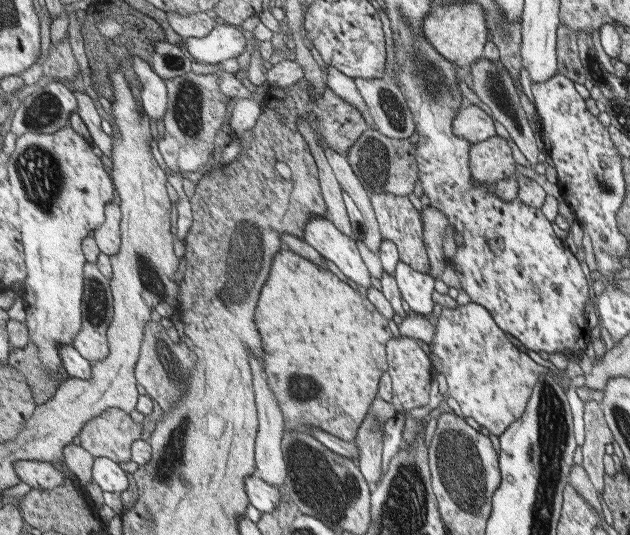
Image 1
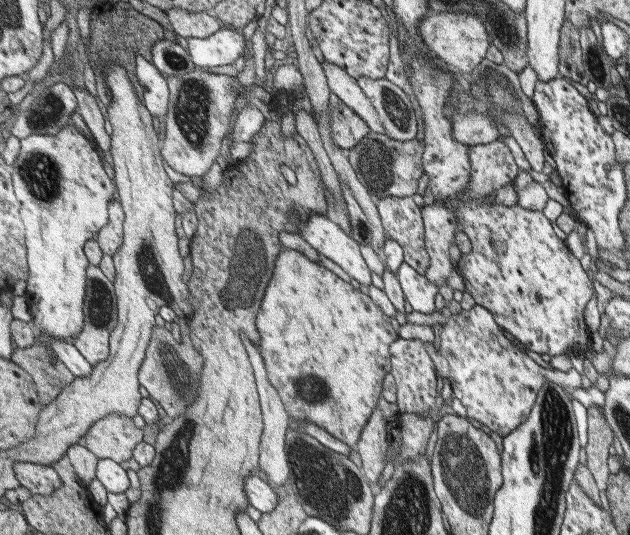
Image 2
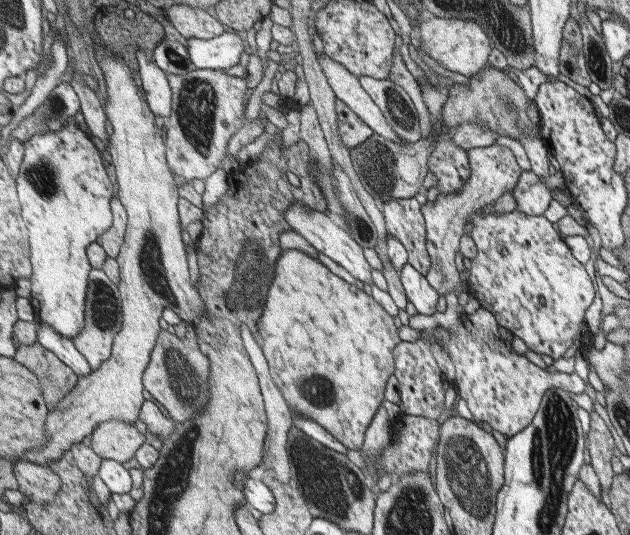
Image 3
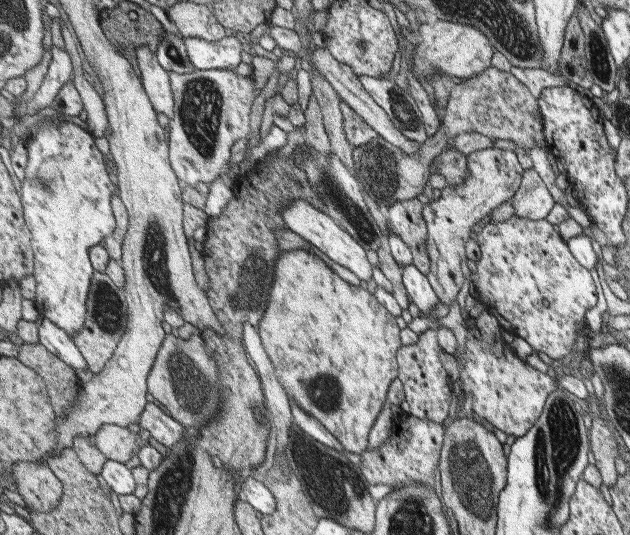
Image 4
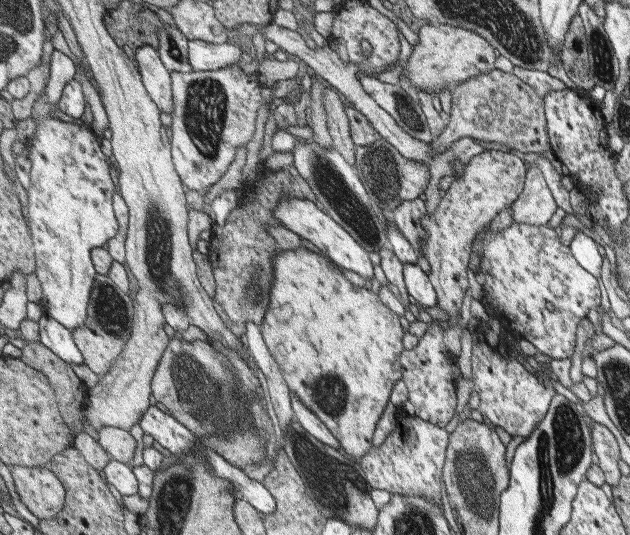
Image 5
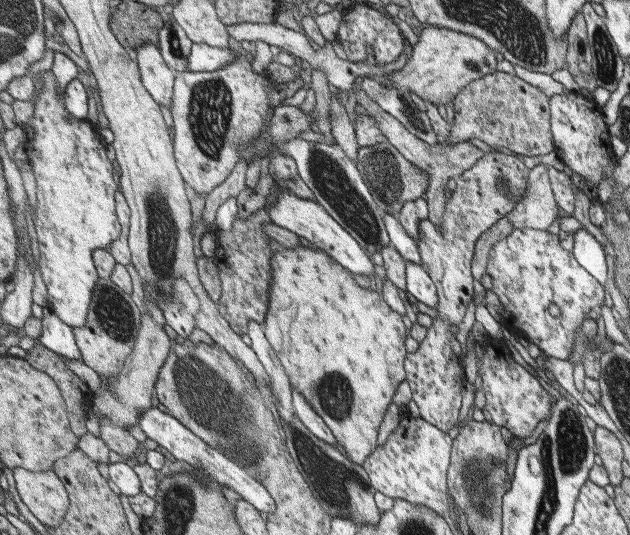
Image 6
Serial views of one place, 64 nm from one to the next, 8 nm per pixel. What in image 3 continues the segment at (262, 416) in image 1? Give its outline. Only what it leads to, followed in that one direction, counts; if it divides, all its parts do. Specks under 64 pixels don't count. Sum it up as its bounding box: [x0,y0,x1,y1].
[245,332,294,483]

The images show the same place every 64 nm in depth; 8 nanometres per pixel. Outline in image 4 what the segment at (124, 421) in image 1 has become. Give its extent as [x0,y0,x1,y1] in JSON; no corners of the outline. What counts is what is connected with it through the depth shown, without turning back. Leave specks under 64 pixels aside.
[94,424,147,462]

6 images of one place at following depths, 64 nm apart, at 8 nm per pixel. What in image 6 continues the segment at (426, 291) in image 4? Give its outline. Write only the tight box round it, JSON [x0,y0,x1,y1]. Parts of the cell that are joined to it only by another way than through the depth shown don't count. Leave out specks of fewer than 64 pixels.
[405,261,438,307]

